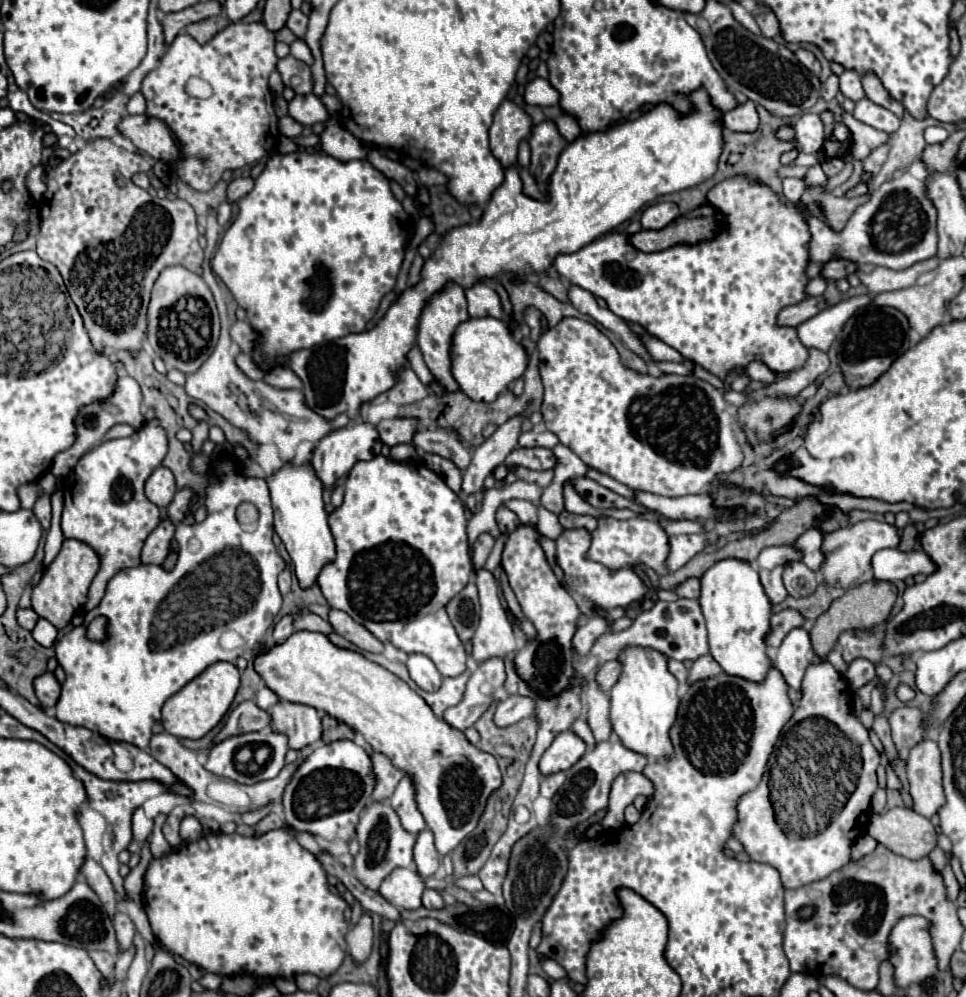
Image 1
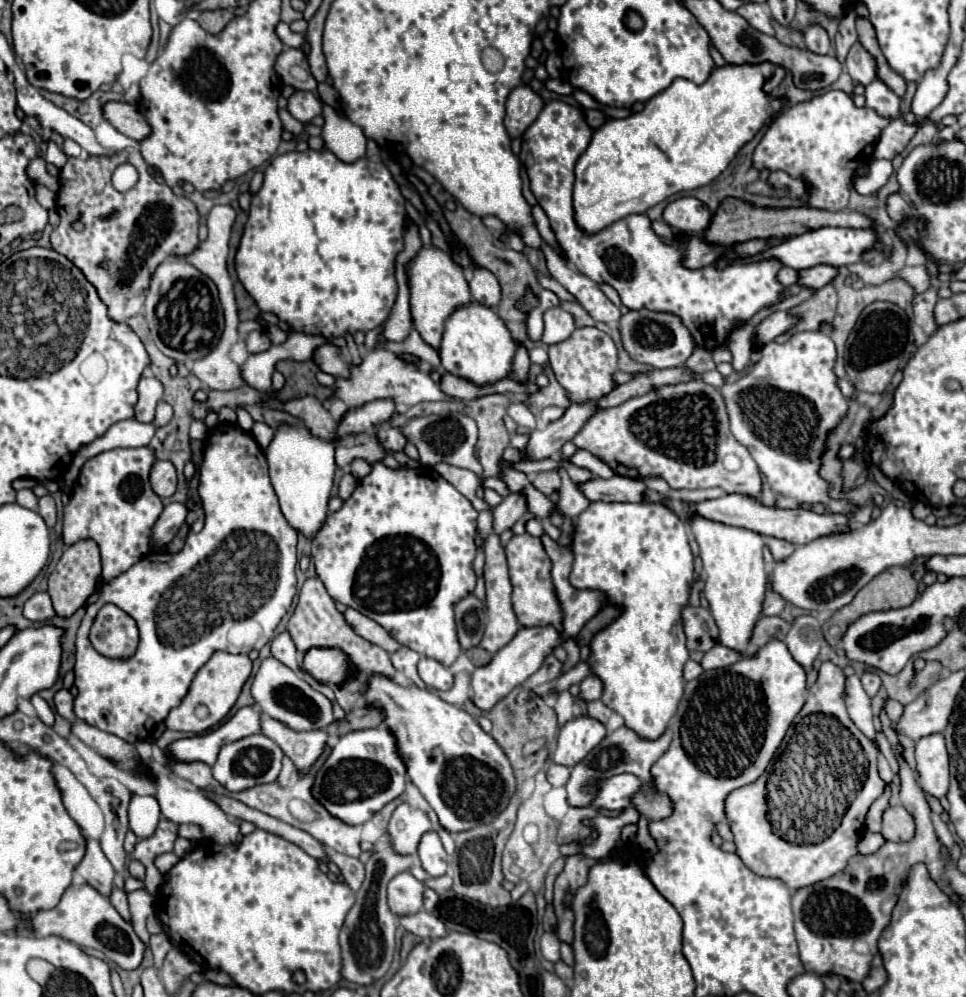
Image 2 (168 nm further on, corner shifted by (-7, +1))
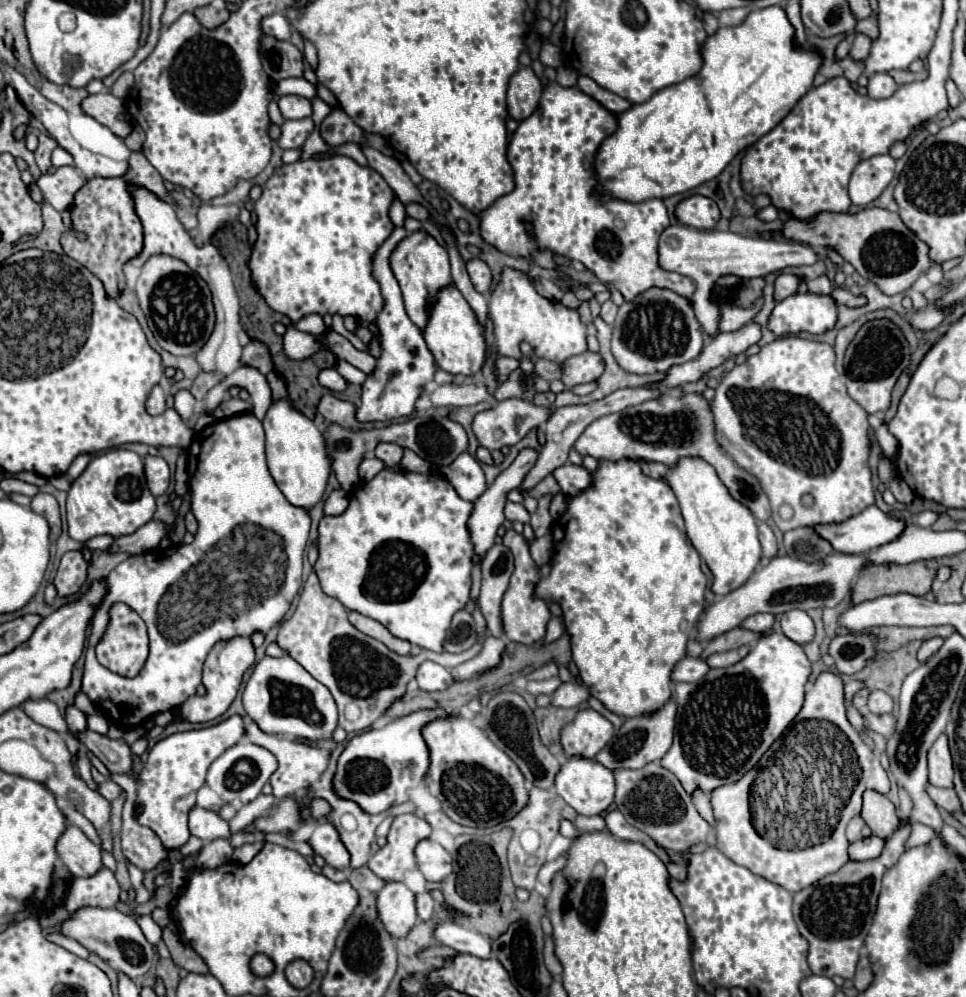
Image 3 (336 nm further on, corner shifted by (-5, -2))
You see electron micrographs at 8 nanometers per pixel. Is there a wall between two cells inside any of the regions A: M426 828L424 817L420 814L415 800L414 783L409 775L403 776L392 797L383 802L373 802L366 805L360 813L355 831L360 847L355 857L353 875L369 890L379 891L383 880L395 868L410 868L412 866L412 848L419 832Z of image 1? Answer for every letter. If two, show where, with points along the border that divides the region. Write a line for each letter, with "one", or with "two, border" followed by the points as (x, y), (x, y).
A: two, border (389, 799), (389, 805), (396, 814), (401, 827), (416, 835)

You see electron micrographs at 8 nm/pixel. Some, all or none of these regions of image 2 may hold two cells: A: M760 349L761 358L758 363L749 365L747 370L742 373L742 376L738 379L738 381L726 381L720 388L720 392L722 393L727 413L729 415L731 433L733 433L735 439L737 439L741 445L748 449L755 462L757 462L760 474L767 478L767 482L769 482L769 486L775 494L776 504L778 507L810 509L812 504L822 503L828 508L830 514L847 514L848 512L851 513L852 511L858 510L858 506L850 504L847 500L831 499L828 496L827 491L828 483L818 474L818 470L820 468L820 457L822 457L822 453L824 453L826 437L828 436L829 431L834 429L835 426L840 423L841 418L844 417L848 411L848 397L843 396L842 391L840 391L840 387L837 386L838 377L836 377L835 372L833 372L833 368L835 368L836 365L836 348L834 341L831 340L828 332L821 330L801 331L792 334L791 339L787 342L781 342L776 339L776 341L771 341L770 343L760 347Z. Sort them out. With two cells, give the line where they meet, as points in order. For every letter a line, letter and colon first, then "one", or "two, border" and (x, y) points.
A: one

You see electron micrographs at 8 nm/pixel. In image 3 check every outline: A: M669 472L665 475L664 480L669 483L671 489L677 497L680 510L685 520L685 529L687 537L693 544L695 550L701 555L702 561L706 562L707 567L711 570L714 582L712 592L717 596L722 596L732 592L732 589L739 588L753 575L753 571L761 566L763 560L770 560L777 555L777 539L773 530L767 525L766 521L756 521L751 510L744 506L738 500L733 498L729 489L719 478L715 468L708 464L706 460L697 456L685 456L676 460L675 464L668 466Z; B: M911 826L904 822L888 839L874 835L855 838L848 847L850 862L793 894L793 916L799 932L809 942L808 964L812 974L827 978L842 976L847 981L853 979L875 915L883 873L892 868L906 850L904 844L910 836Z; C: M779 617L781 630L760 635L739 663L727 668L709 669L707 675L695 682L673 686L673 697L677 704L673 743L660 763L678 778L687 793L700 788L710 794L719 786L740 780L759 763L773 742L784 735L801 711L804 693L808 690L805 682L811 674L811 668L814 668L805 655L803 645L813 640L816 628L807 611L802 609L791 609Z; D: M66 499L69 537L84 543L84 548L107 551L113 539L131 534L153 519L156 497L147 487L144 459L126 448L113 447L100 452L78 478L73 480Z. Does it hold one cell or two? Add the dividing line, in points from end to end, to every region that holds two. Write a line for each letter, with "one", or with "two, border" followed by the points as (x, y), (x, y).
A: two, border (758, 521), (757, 537), (763, 557)
B: two, border (886, 839), (884, 846), (877, 856), (860, 861), (850, 861)
C: two, border (780, 630), (791, 639), (802, 645)
D: two, border (113, 538), (108, 533), (102, 533), (90, 537), (84, 543)

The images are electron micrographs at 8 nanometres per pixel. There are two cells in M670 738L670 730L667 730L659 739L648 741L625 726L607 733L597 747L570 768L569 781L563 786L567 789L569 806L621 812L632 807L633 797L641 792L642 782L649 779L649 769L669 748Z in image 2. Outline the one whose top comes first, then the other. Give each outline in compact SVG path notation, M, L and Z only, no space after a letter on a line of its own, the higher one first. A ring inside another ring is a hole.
M625 726L607 733L597 747L594 747L577 765L570 768L569 781L563 786L567 789L569 806L574 808L592 808L598 792L600 792L601 780L622 773L631 773L642 782L647 782L649 769L669 748L670 738L670 730L667 730L659 739L648 741L640 738L637 733Z
M622 773L600 782L600 792L593 803L594 808L623 811L632 807L632 799L641 792L642 781L631 773Z

